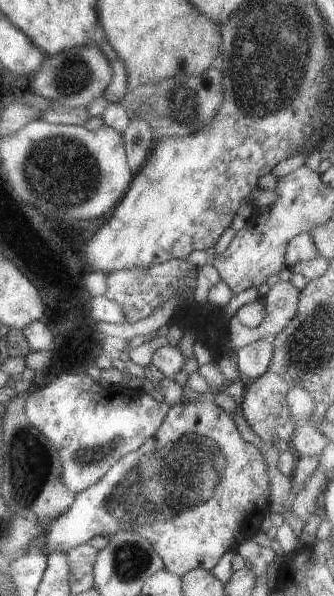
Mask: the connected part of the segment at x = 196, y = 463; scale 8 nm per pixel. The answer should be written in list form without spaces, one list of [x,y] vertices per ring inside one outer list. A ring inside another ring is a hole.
[[[203,398],[197,402],[187,402],[183,404],[177,404],[170,407],[161,427],[155,431],[153,437],[149,437],[143,445],[139,446],[137,451],[125,454],[95,485],[92,485],[87,491],[79,492],[75,495],[76,499],[71,504],[71,507],[67,509],[63,515],[60,515],[56,520],[53,520],[47,532],[47,539],[43,550],[49,555],[53,555],[55,551],[65,551],[71,549],[73,546],[87,544],[93,537],[113,537],[115,533],[119,531],[133,531],[133,533],[139,533],[141,537],[145,537],[155,553],[159,555],[159,559],[163,561],[164,570],[183,577],[186,573],[189,573],[192,569],[205,569],[205,571],[212,571],[213,568],[220,563],[219,559],[222,559],[222,555],[227,552],[236,551],[238,545],[245,541],[245,539],[251,537],[253,534],[257,534],[260,531],[261,523],[270,512],[271,501],[271,481],[268,475],[267,459],[263,457],[263,453],[253,445],[245,441],[239,433],[238,427],[235,425],[234,416],[227,413],[221,406],[215,404],[212,398]]]

